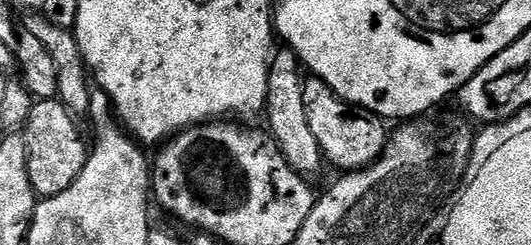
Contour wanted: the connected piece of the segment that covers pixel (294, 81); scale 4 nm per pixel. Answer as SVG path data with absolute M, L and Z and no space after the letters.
M282 49L282 52L275 54L270 60L270 72L268 73L268 97L266 98L266 109L264 119L270 122L268 126L269 134L272 136L279 149L282 150L282 156L292 165L294 171L299 171L301 175L313 177L321 167L324 167L324 156L316 137L312 134L312 128L308 126L308 113L304 110L304 68L298 62L298 54L289 49Z

